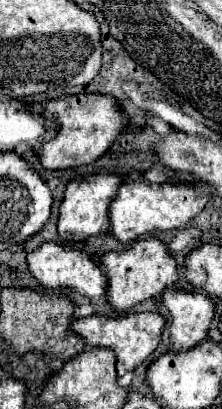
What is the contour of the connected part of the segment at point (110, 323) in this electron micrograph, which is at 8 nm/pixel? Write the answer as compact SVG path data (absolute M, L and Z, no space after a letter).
M136 312L136 314L124 314L124 316L100 316L94 314L88 318L78 318L72 322L72 330L86 338L88 346L104 346L112 348L118 358L118 376L124 376L130 370L136 370L142 362L150 358L150 354L158 348L162 340L162 330L166 324L166 318L158 312Z

